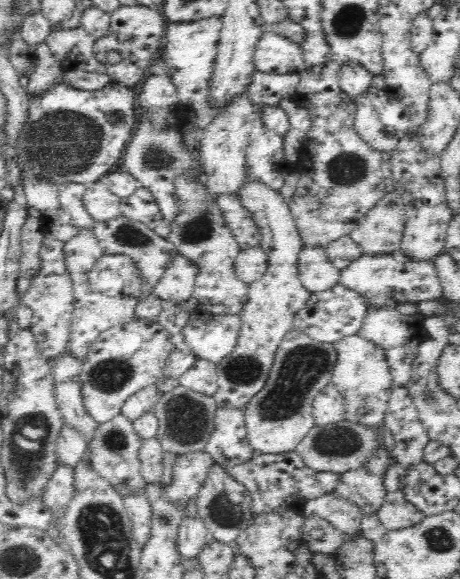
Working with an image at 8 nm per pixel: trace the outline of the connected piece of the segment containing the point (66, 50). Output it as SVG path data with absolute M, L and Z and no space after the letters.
M81 26L75 29L53 27L46 40L46 45L63 72L82 69L87 73L107 75L106 64L93 56L94 43L95 39Z

